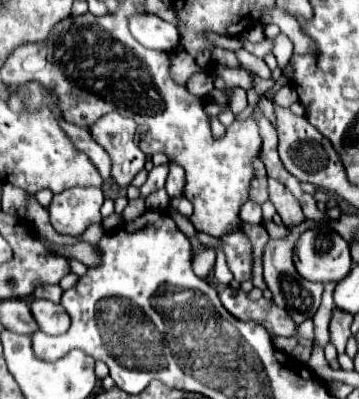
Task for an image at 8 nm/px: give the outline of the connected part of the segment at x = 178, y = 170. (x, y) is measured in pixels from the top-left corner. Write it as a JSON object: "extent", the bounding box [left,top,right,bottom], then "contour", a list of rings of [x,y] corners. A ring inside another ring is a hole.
{"extent":[165,161,185,199],"contour":[[[173,161],[169,163],[169,177],[167,177],[165,189],[169,193],[169,199],[183,197],[183,191],[185,191],[185,171],[181,165],[177,165]]]}

